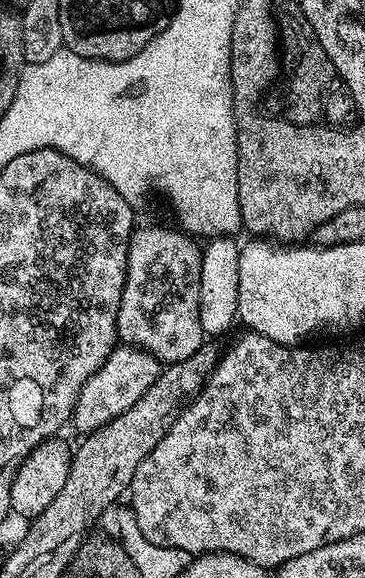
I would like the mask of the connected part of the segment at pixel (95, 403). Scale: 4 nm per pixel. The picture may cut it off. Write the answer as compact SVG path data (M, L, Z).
M131 345L114 348L111 356L90 375L87 383L83 383L73 409L72 425L83 435L106 425L146 393L147 387L151 387L162 368L162 362L156 361L151 354L144 353L141 349L135 349Z

